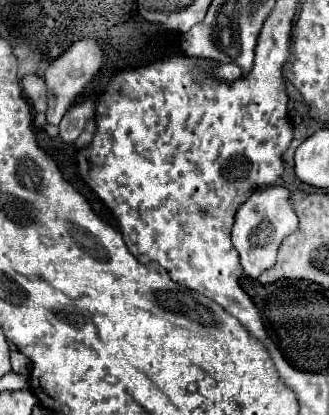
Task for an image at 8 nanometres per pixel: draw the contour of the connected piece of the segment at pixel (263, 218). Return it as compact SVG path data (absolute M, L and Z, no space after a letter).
M273 185L255 191L237 211L233 233L231 233L233 247L239 251L245 273L257 279L263 271L269 271L275 265L279 245L283 243L283 239L287 239L287 235L297 231L297 225L299 221L293 211L293 195L287 187Z

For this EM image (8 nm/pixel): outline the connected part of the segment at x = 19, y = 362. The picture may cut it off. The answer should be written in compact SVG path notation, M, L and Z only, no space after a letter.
M17 349L11 351L11 363L13 363L13 371L19 375L27 377L31 373L31 361L23 353L19 353Z

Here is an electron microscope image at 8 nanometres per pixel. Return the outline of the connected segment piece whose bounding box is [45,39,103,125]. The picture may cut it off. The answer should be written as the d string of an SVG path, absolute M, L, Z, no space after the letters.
M79 39L79 41L75 41L59 59L55 59L49 65L49 69L45 71L45 83L49 87L47 123L59 125L61 117L65 115L65 111L69 111L73 101L85 91L87 83L101 71L101 67L103 67L103 51L101 51L99 43L93 41L93 39Z

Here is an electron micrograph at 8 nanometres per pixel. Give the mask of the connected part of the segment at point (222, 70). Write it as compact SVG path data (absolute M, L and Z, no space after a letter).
M219 65L219 67L215 67L215 75L225 81L235 81L243 75L243 71L237 65Z

